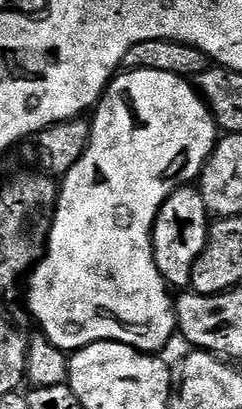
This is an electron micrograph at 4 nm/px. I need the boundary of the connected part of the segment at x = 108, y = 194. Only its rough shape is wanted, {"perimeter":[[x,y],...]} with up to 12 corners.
{"perimeter":[[124,70],[25,283],[42,338],[159,353],[163,202],[217,142],[184,76]]}

